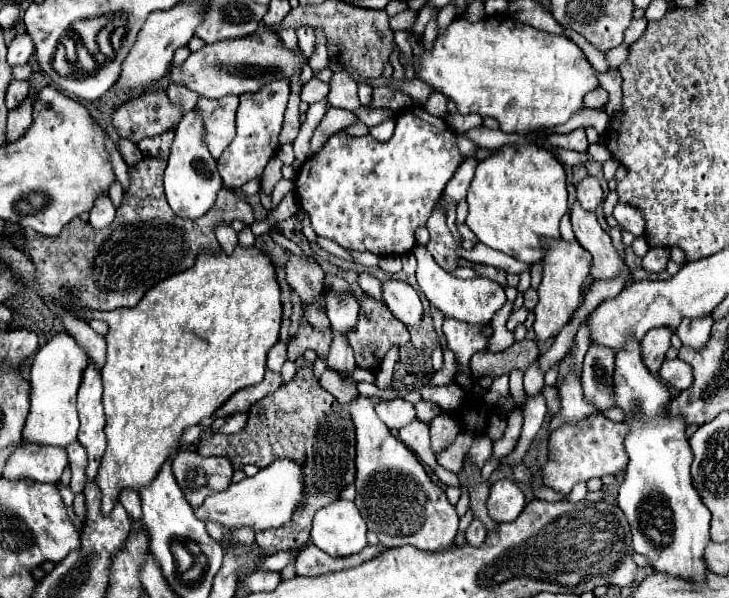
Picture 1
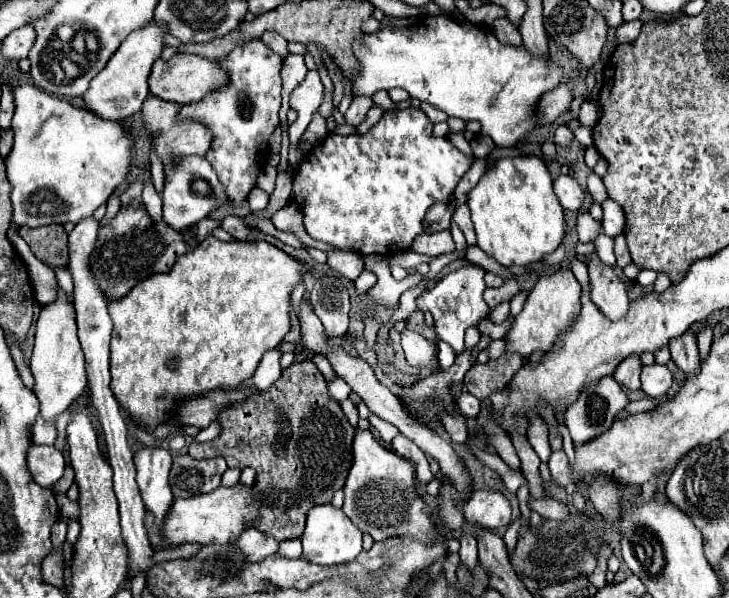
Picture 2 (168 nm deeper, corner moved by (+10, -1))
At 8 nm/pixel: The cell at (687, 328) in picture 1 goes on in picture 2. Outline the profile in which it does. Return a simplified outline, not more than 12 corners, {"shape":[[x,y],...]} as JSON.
{"shape":[[696,335],[670,341],[670,353],[684,373],[700,369]]}

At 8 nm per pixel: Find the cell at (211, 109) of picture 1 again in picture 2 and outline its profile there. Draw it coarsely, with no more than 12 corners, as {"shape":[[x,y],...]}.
{"shape":[[148,95],[142,121],[164,171],[204,157],[210,129],[176,119],[180,105]]}

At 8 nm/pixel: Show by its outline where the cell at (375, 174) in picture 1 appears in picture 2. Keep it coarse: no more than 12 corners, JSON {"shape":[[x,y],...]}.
{"shape":[[420,109],[294,175],[312,239],[390,257],[472,159]]}

